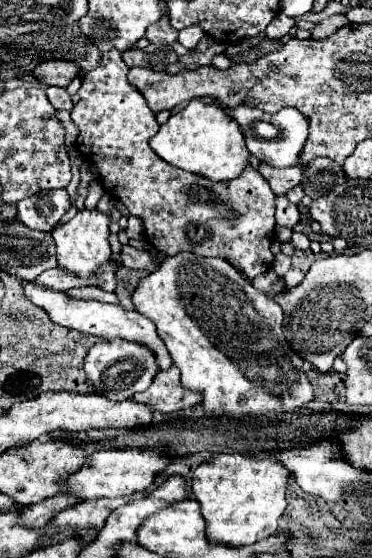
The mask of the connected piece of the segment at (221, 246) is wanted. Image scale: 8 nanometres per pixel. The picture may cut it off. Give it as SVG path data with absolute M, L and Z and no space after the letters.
M119 50L105 52L99 66L85 74L79 102L71 110L79 128L77 150L97 166L101 186L143 220L145 238L155 250L167 256L193 252L229 258L249 280L267 272L275 258L269 250L275 236L275 194L265 178L253 166L247 166L235 180L209 182L157 158L147 142L159 130L159 124L139 90L127 82L127 72Z

